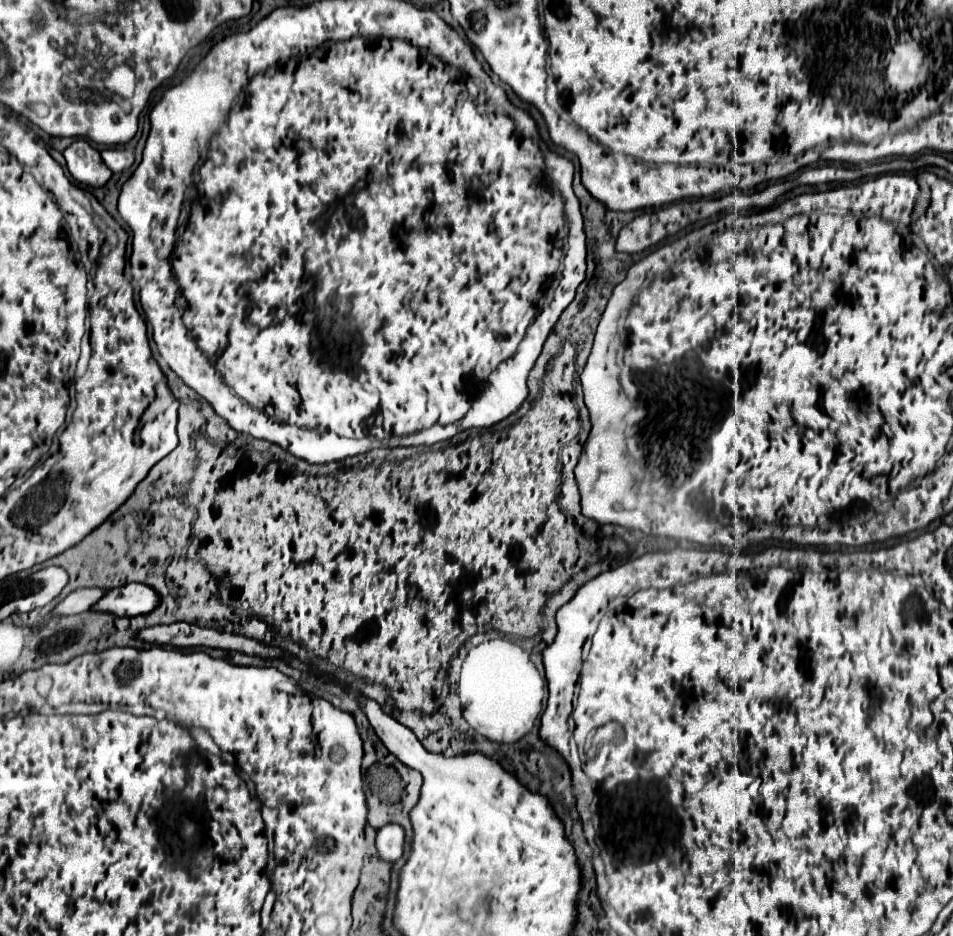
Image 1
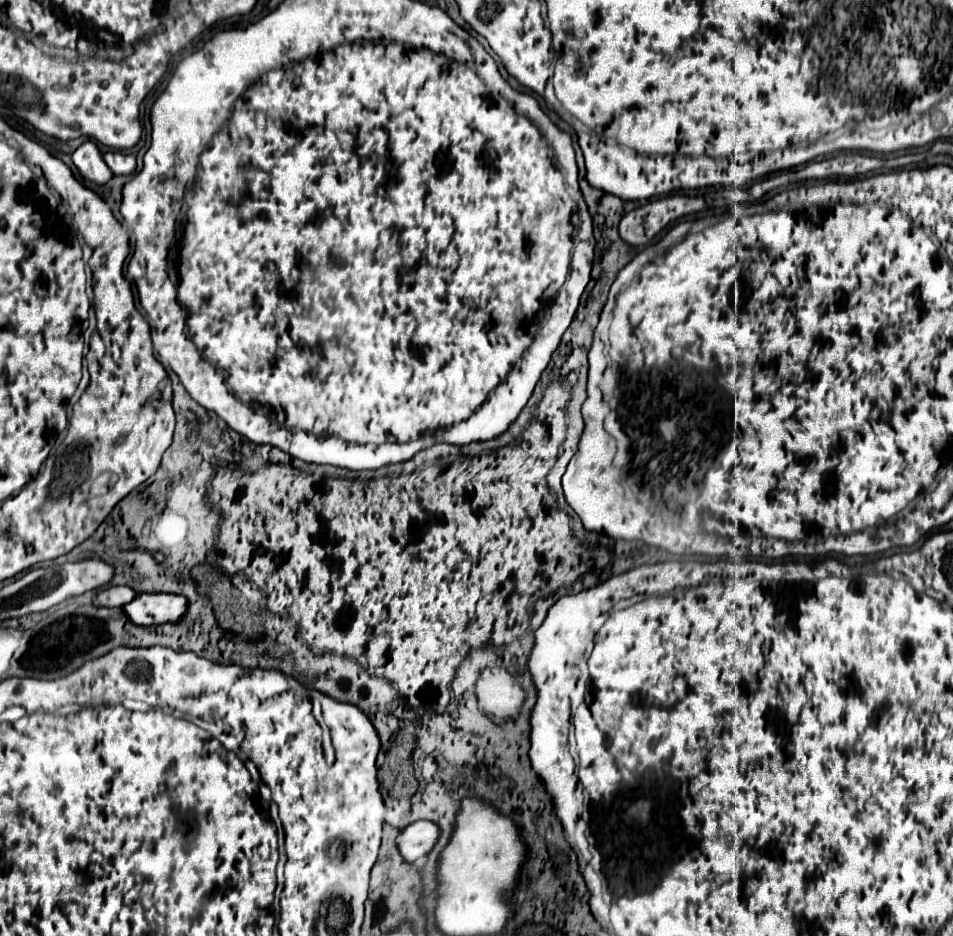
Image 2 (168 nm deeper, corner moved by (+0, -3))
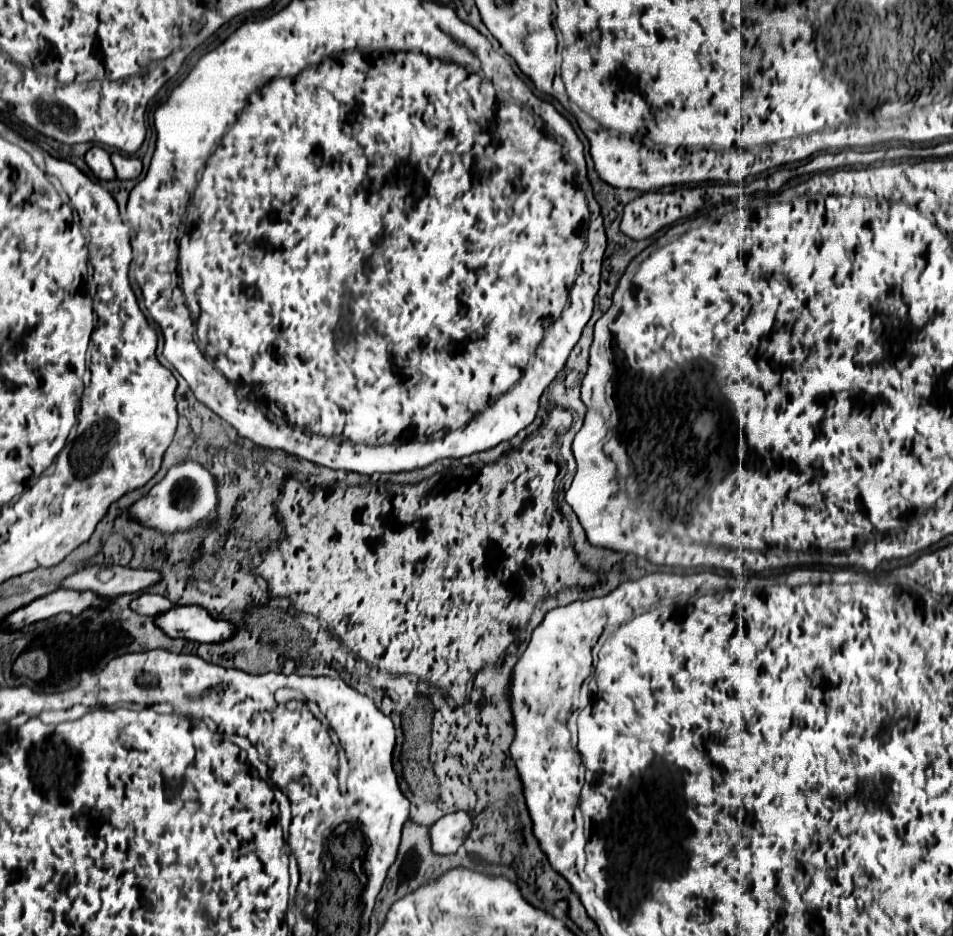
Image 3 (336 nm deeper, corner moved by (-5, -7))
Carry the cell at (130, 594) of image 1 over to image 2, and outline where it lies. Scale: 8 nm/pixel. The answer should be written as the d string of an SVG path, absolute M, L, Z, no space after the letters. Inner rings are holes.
M139 593L131 603L123 605L123 613L137 625L175 623L187 611L187 599L173 593Z

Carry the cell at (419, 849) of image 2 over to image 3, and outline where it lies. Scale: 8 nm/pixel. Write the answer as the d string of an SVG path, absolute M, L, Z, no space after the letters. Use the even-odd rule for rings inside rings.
M456 811L444 815L430 827L432 851L440 855L456 853L464 845L470 829L472 829L472 819L468 813Z

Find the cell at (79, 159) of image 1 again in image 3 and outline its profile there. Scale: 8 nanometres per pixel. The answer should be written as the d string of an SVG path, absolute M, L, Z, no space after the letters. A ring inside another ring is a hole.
M92 147L88 153L86 153L86 163L88 167L92 169L92 173L102 179L102 181L110 181L114 179L114 167L110 163L110 155L102 149L102 147Z

